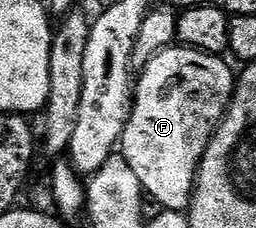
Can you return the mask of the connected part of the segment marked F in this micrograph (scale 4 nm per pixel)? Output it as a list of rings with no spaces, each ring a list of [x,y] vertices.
[[[176,44],[138,71],[121,153],[156,207],[183,212],[191,205],[199,165],[235,92],[236,71],[231,71],[230,61],[223,61],[227,60]]]

